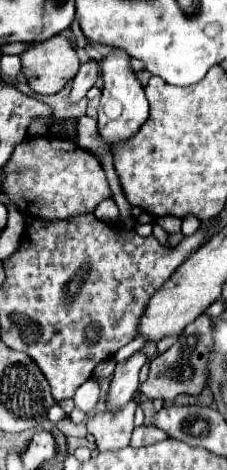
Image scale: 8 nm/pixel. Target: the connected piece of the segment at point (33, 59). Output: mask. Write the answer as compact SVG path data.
M65 36L49 38L41 44L31 44L19 54L23 74L37 94L57 94L71 82L79 70L79 56Z

